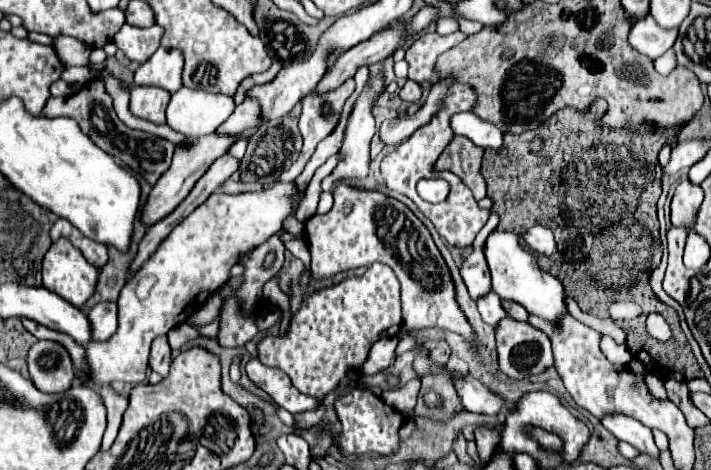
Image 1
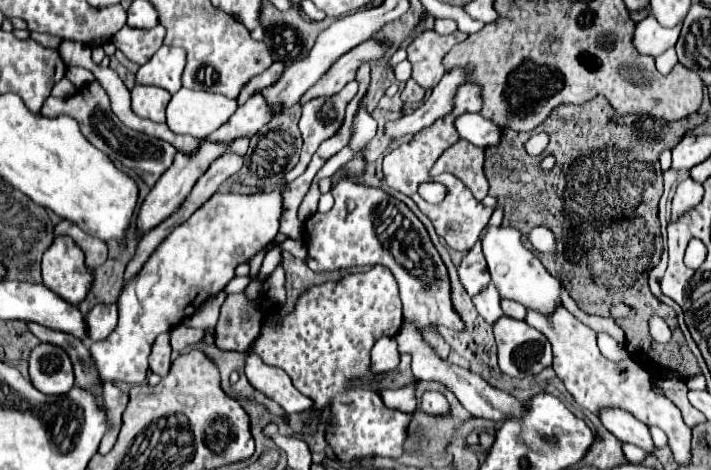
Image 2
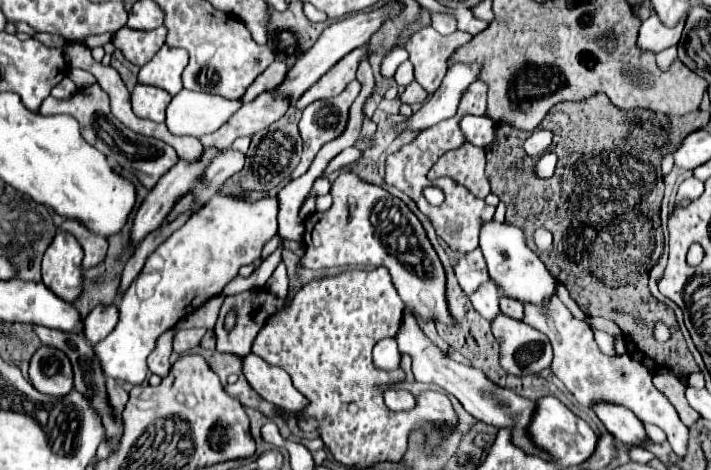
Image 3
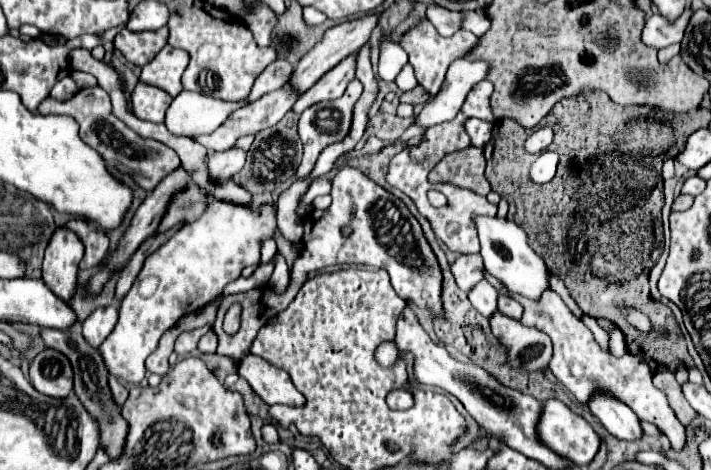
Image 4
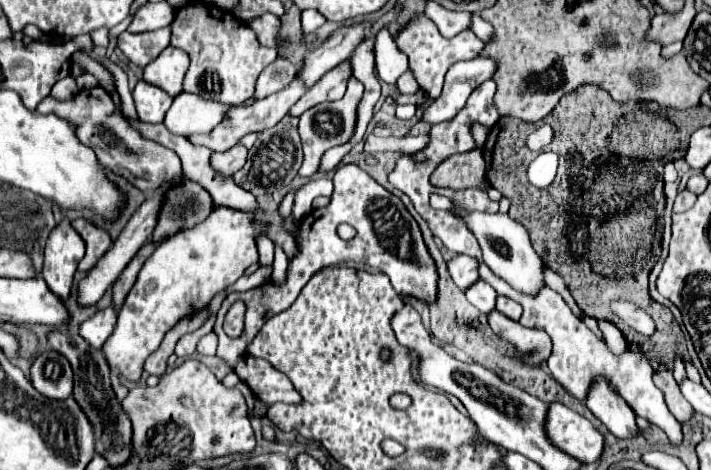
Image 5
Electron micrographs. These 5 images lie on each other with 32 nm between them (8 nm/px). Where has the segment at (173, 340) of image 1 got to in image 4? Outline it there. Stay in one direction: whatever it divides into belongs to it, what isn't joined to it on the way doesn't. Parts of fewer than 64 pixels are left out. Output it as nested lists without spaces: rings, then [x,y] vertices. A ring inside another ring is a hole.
[[[204,326],[204,328],[192,330],[192,332],[184,332],[184,334],[180,334],[178,340],[176,340],[176,354],[178,354],[178,356],[186,356],[186,354],[194,352],[198,340],[200,340],[208,330],[210,330],[210,326]]]

